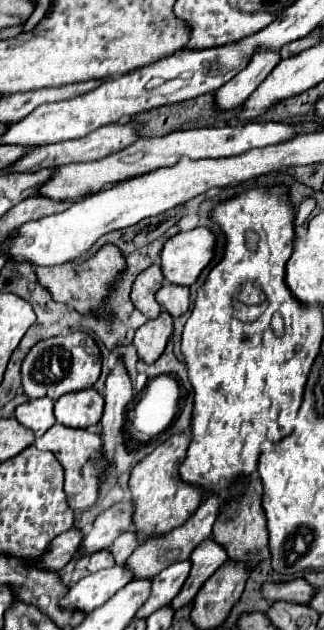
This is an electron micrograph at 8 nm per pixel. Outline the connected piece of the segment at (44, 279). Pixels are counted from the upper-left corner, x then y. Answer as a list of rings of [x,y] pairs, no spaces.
[[[104,244],[92,258],[76,264],[76,262],[66,262],[60,266],[34,266],[34,272],[38,276],[38,282],[44,284],[52,298],[56,302],[68,304],[70,308],[78,310],[80,314],[88,314],[92,310],[98,310],[102,306],[102,296],[108,294],[108,288],[114,284],[114,278],[118,272],[122,272],[126,266],[122,252],[114,244]]]

